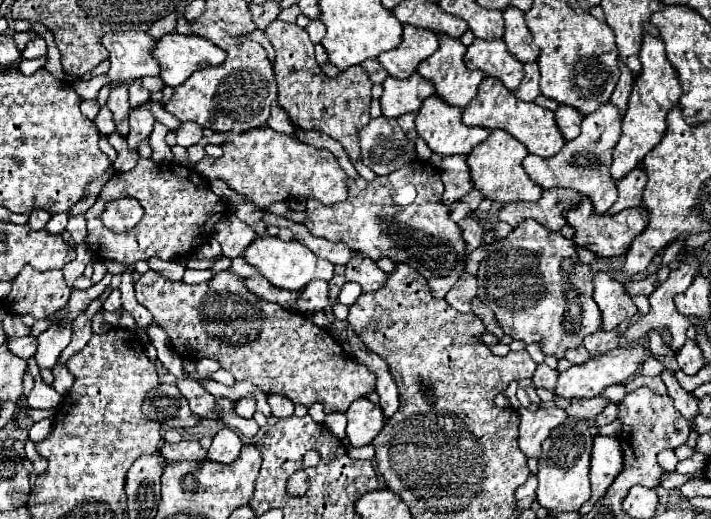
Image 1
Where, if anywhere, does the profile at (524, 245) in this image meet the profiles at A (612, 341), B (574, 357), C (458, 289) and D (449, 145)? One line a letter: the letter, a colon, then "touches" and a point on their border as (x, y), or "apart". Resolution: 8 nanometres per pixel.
A: touches (589, 334)
B: touches (570, 348)
C: touches (478, 286)
D: apart

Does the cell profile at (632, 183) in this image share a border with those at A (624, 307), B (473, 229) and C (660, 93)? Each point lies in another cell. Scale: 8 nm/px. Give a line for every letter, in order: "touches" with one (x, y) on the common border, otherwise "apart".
A: apart
B: apart
C: touches (629, 171)

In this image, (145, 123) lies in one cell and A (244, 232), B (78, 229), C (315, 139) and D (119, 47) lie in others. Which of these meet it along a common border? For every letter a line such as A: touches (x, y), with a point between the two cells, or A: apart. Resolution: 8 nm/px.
A: apart
B: apart
C: apart
D: apart

